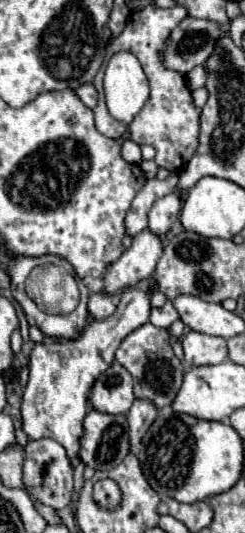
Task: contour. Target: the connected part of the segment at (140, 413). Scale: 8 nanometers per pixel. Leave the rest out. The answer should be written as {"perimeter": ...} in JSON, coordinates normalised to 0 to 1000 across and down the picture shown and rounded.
{"perimeter":[[[559,749],[543,756],[543,764],[527,767],[527,782],[518,782],[535,835],[559,835],[584,824],[584,816],[600,812],[600,805],[633,790],[633,782],[641,782],[641,767],[608,752],[584,752],[584,749],[567,752]]]}

